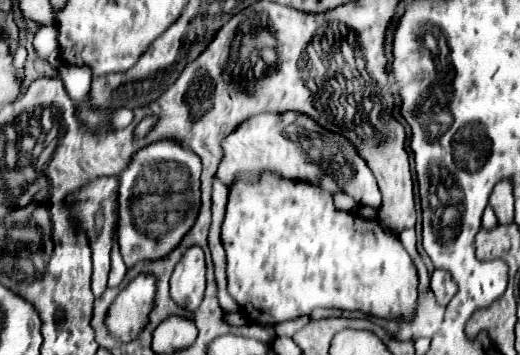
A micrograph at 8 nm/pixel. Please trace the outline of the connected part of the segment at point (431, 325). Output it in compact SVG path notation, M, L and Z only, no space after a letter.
M410 248L410 254L414 256L414 264L418 268L418 276L420 276L420 304L418 304L418 314L414 318L414 322L410 324L410 328L424 328L424 336L434 336L440 328L440 324L444 322L444 314L446 314L446 306L436 302L434 292L430 290L430 276L428 270L424 266L424 262L420 260L418 252Z

